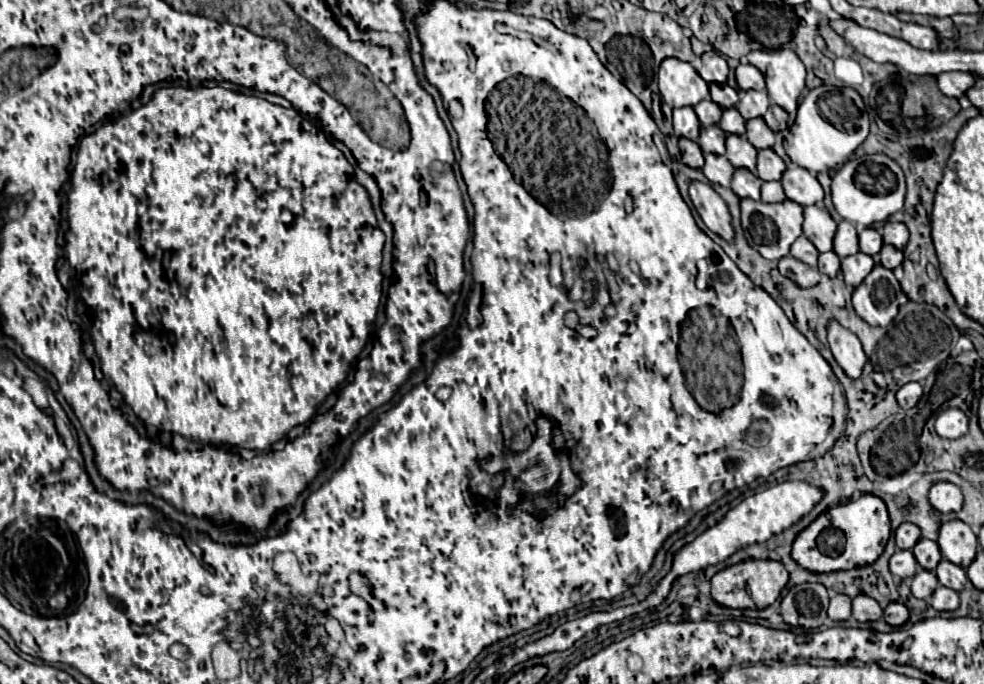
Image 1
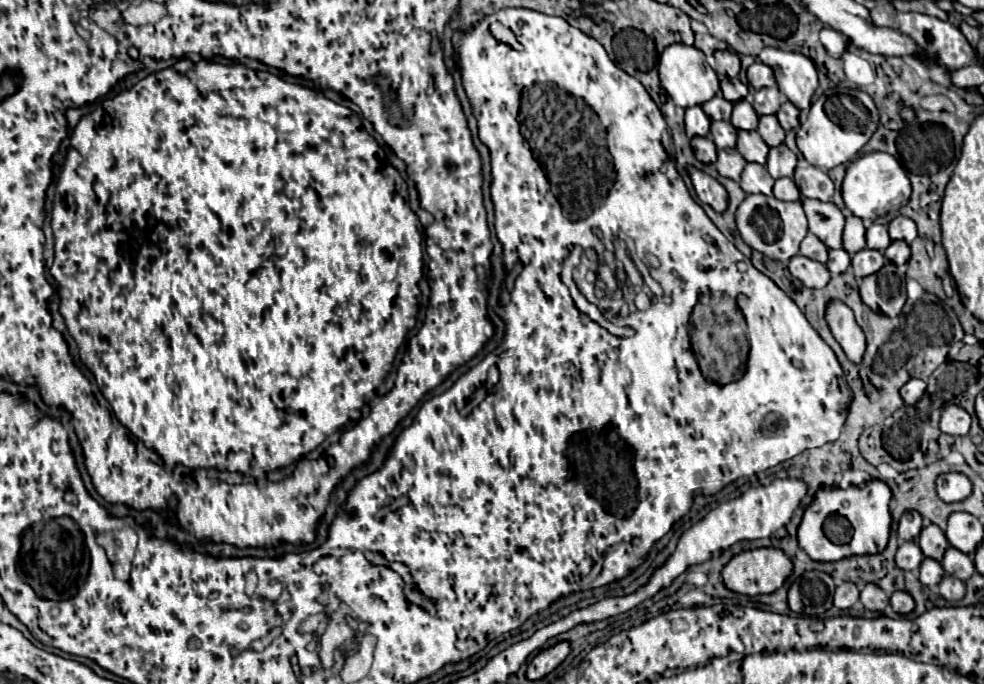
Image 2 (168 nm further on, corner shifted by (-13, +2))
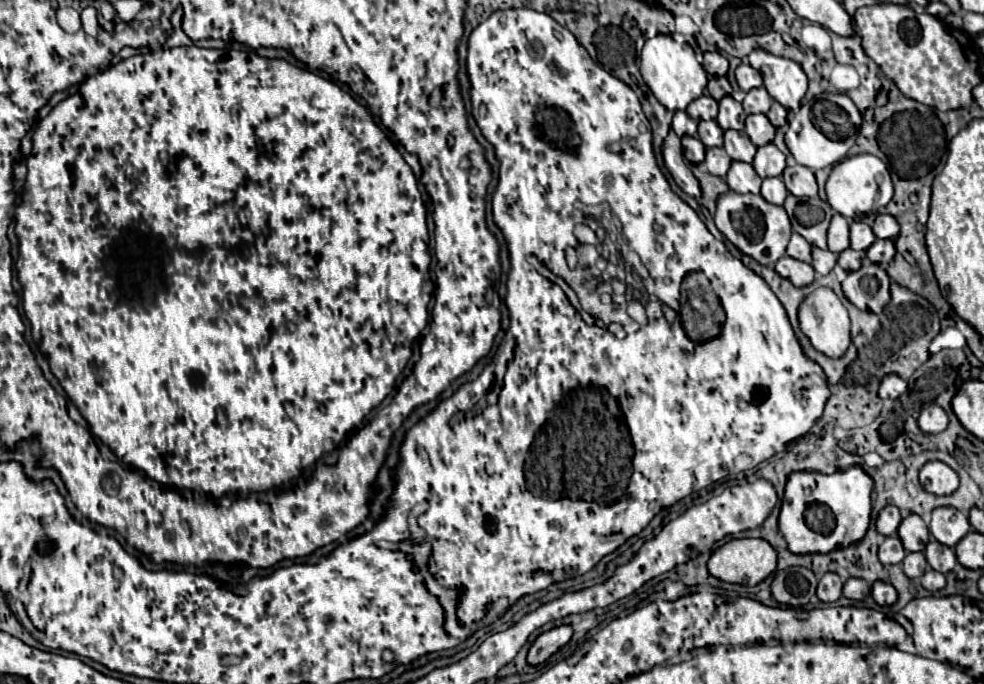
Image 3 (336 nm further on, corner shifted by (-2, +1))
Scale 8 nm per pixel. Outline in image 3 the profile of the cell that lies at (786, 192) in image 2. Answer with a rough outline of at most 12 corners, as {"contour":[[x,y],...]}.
{"contour":[[779,176],[765,178],[761,196],[783,204],[787,188]]}

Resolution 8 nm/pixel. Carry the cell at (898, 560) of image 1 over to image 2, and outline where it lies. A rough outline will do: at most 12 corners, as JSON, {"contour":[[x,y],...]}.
{"contour":[[916,541],[898,547],[896,565],[916,571],[924,553]]}

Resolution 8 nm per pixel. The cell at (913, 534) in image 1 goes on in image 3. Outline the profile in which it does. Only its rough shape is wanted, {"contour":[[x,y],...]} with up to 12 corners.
{"contour":[[885,506],[877,516],[877,532],[897,534],[899,508]]}

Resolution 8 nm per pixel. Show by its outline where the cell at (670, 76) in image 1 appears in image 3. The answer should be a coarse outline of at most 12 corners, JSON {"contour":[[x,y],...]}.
{"contour":[[667,34],[649,38],[639,70],[667,110],[703,96],[695,50]]}

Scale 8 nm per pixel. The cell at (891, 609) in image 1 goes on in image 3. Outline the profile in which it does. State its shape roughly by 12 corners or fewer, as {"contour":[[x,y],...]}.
{"contour":[[877,580],[871,596],[879,606],[891,606],[897,592],[889,582]]}

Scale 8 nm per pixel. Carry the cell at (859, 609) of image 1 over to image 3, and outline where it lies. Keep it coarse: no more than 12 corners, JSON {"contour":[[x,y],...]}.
{"contour":[[849,578],[843,594],[849,600],[863,600],[871,586],[861,578]]}

